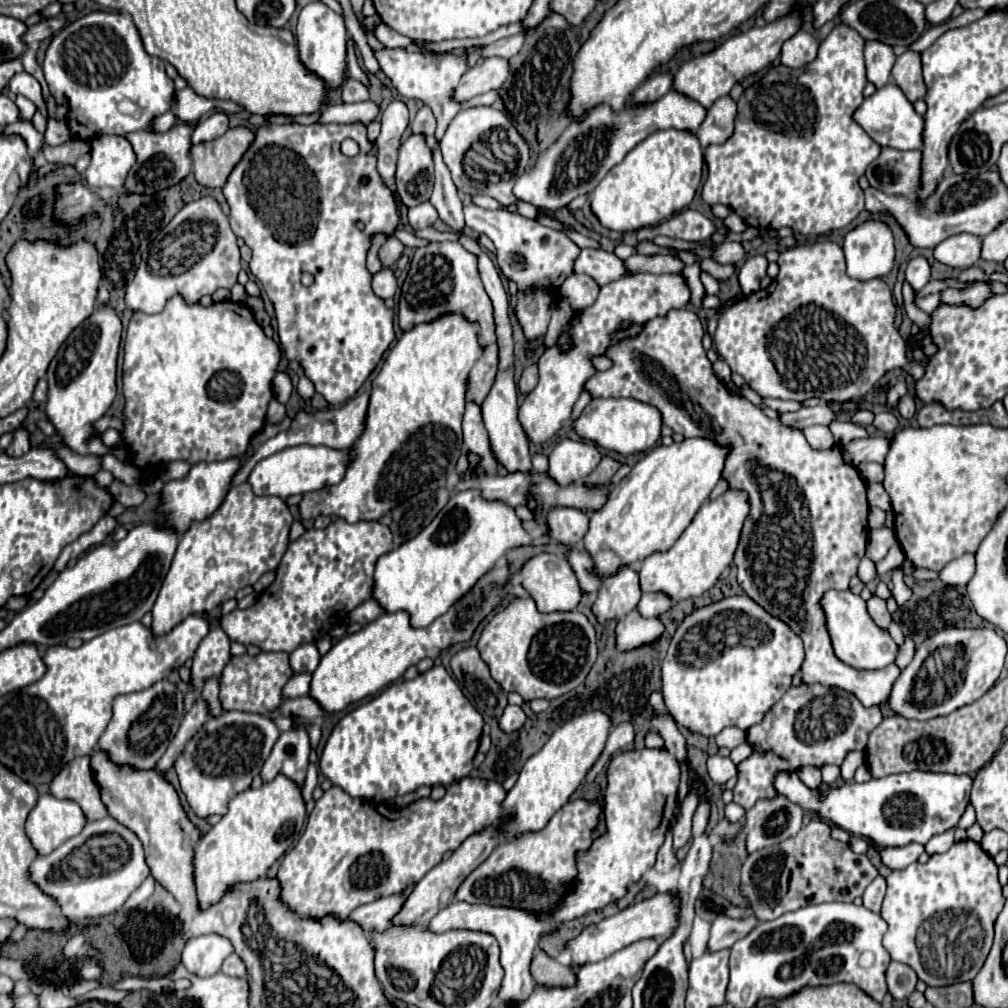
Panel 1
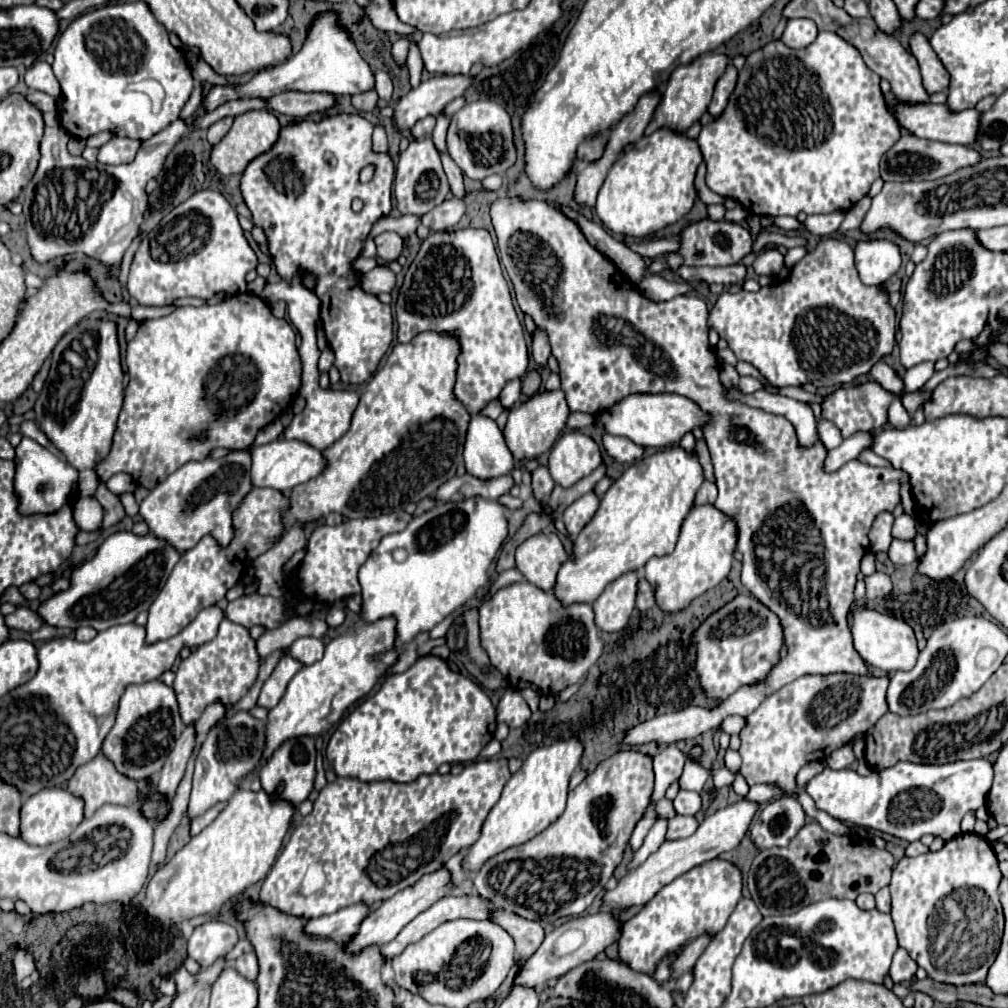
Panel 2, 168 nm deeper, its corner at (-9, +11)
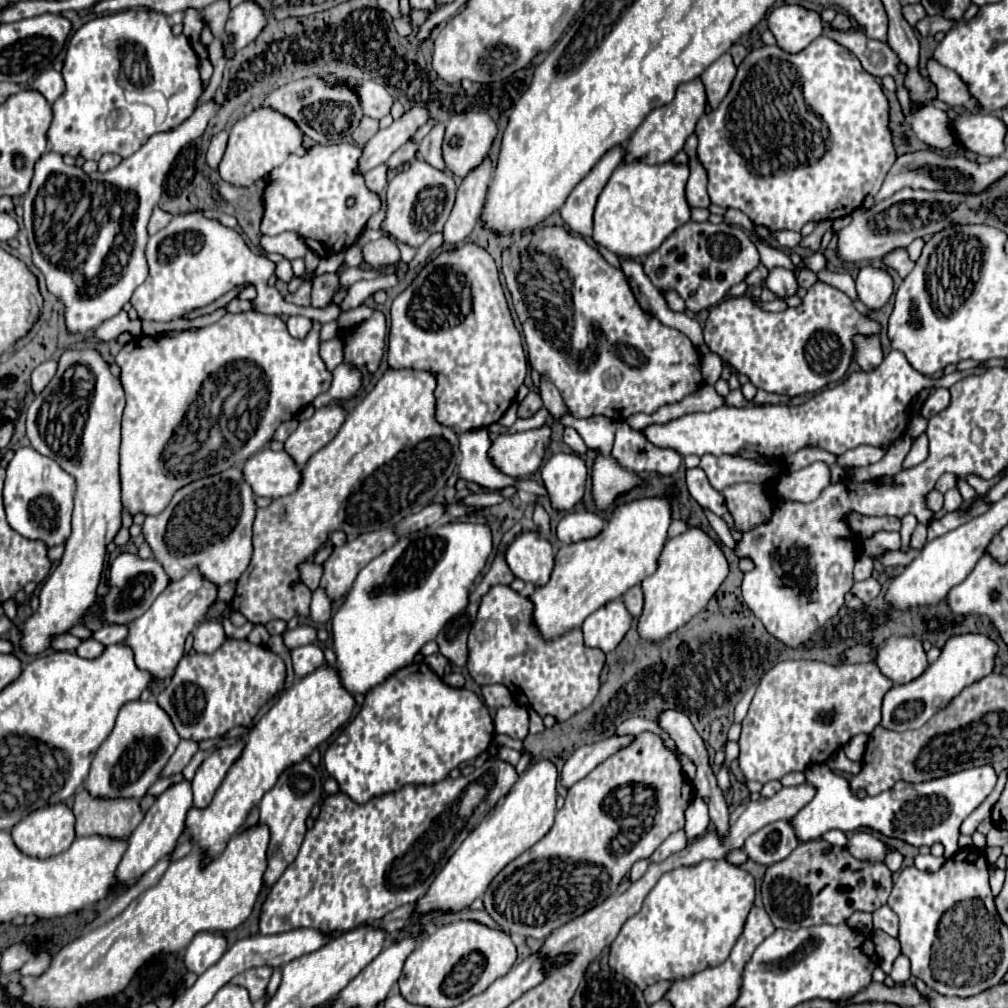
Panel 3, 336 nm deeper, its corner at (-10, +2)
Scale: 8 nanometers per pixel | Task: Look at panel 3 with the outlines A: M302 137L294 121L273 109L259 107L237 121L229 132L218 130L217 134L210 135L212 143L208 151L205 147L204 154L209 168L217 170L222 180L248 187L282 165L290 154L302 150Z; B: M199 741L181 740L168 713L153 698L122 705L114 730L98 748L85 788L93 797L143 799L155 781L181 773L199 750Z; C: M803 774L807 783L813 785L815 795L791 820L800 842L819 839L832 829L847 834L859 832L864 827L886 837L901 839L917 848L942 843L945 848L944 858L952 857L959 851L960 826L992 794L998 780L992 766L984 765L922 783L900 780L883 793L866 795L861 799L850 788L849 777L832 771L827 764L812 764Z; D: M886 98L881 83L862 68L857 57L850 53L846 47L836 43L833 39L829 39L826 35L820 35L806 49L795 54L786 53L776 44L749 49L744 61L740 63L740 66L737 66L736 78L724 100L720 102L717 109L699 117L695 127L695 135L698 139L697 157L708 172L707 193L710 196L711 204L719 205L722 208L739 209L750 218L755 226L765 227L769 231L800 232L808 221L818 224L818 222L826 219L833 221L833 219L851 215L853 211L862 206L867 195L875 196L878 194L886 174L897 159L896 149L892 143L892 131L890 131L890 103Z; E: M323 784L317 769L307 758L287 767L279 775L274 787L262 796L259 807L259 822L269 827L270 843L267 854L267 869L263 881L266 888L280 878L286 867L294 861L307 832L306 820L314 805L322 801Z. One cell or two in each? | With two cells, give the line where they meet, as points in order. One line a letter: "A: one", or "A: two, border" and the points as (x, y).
A: two, border (229, 132), (226, 147), (217, 169)
B: two, border (181, 740), (163, 767), (160, 773), (161, 776)
C: one
D: one
E: one

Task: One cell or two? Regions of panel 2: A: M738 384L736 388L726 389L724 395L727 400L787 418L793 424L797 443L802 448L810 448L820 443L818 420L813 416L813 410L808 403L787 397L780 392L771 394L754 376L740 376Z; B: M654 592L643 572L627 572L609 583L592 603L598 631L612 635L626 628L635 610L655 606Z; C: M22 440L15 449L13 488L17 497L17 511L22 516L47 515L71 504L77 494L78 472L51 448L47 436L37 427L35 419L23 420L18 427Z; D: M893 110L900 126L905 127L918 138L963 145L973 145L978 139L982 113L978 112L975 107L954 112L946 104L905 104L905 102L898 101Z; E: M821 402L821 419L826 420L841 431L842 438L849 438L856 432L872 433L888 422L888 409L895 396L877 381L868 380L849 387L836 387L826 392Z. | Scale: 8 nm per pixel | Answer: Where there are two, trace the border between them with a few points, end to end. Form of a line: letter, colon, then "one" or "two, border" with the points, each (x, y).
A: two, border (738, 386), (745, 393), (763, 389)
B: two, border (638, 572), (635, 597), (636, 609)
C: two, border (22, 437), (30, 437), (42, 445), (50, 447)
D: one
E: one

